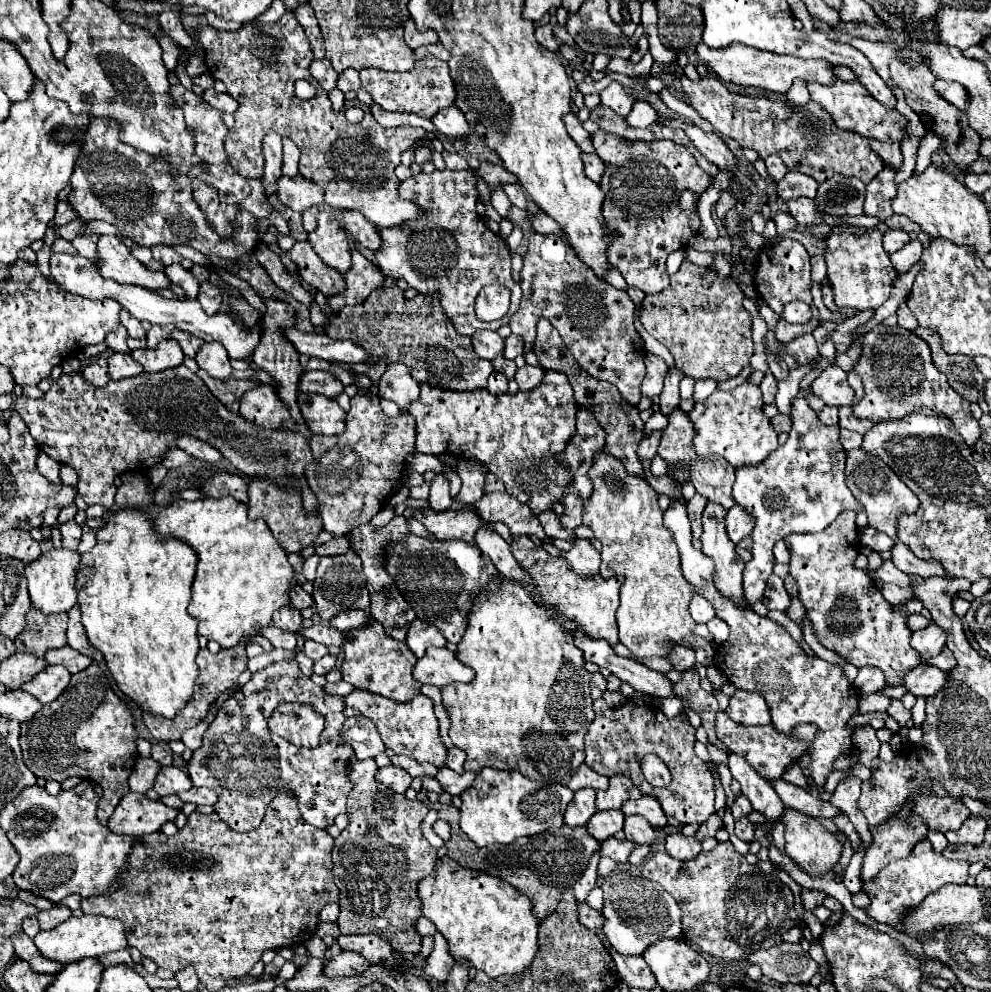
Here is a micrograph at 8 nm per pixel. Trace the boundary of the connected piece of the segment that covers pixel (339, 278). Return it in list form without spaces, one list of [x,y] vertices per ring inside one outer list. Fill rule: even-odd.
[[[296,241],[296,245],[286,253],[300,269],[302,281],[316,287],[326,297],[340,295],[346,289],[344,275],[340,275],[336,269],[324,265],[324,261],[318,259],[314,249],[308,241]]]

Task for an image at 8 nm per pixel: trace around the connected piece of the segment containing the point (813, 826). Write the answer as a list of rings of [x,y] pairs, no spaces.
[[[784,809],[782,823],[786,825],[786,845],[784,845],[786,849],[784,849],[784,853],[796,865],[800,865],[808,875],[822,877],[836,867],[836,863],[840,861],[840,855],[842,855],[842,845],[834,833],[824,829],[814,817],[800,815],[798,811],[792,811],[792,809]]]

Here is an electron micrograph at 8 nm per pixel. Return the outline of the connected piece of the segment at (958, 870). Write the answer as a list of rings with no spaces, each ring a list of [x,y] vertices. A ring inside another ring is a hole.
[[[924,839],[914,845],[910,857],[892,861],[882,869],[872,881],[863,883],[862,890],[866,891],[872,899],[866,913],[876,919],[878,923],[886,923],[894,929],[902,929],[900,915],[906,907],[918,905],[928,893],[938,891],[944,883],[966,883],[968,879],[968,863],[966,861],[952,861],[940,853],[934,853],[930,843]]]

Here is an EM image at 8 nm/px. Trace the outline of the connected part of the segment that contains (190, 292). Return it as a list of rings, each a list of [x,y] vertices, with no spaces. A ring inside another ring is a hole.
[[[172,265],[172,267],[166,267],[164,273],[168,275],[168,279],[176,285],[180,285],[184,289],[184,293],[188,295],[188,299],[196,299],[198,297],[198,281],[194,279],[194,275],[190,271],[186,271],[184,267],[180,265]]]

